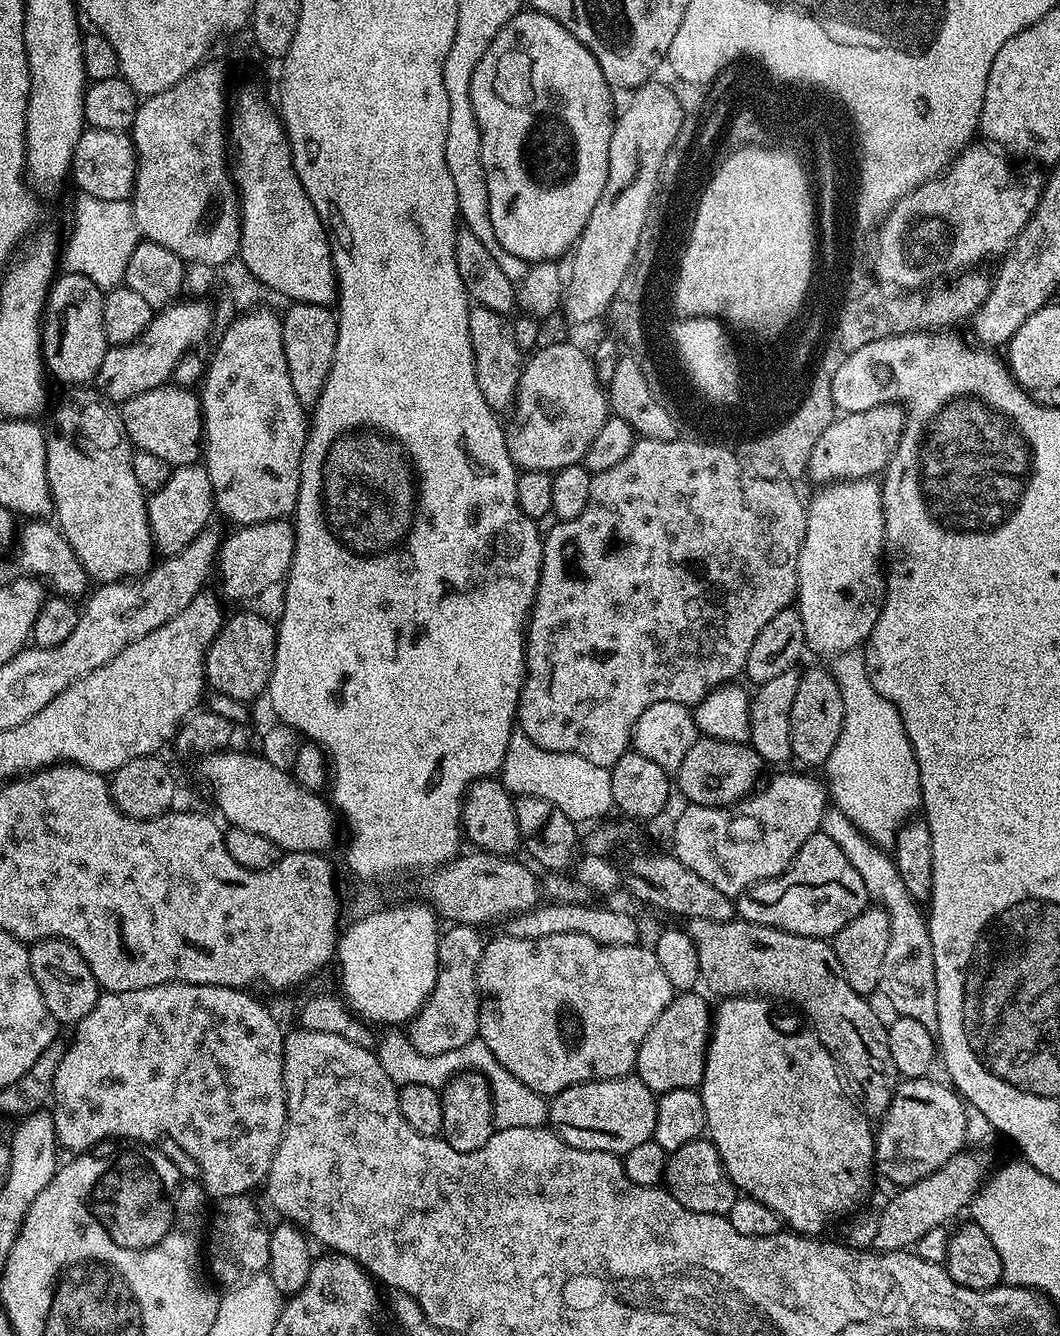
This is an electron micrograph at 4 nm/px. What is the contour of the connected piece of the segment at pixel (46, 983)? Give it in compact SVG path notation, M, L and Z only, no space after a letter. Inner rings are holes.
M37 940L28 948L28 957L34 982L38 982L38 990L42 990L46 1010L50 1010L56 1021L61 1025L75 1026L82 1018L86 1018L86 1014L90 1014L90 1010L94 1010L102 989L96 983L86 958L82 958L82 954L78 954L78 950L70 946L70 942Z

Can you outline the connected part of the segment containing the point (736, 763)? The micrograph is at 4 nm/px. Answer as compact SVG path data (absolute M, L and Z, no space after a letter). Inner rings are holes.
M700 736L694 746L686 750L682 766L676 768L674 784L678 792L685 796L688 804L724 808L727 804L737 804L749 795L757 787L756 779L765 768L764 761L747 743L735 744Z

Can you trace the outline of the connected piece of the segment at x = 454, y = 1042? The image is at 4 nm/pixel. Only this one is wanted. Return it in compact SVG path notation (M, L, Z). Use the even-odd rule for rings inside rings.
M452 924L449 929L441 935L438 946L440 965L434 990L406 1028L414 1050L422 1054L446 1054L446 1050L458 1050L458 1046L466 1046L466 1042L477 1039L480 1030L480 991L476 989L476 971L486 940L480 937L481 929L471 924Z

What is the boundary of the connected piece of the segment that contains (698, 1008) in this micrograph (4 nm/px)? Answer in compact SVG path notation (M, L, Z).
M680 994L654 1022L638 1050L635 1075L657 1094L683 1088L699 1089L704 1081L704 1063L710 1039L710 1004L697 994Z

